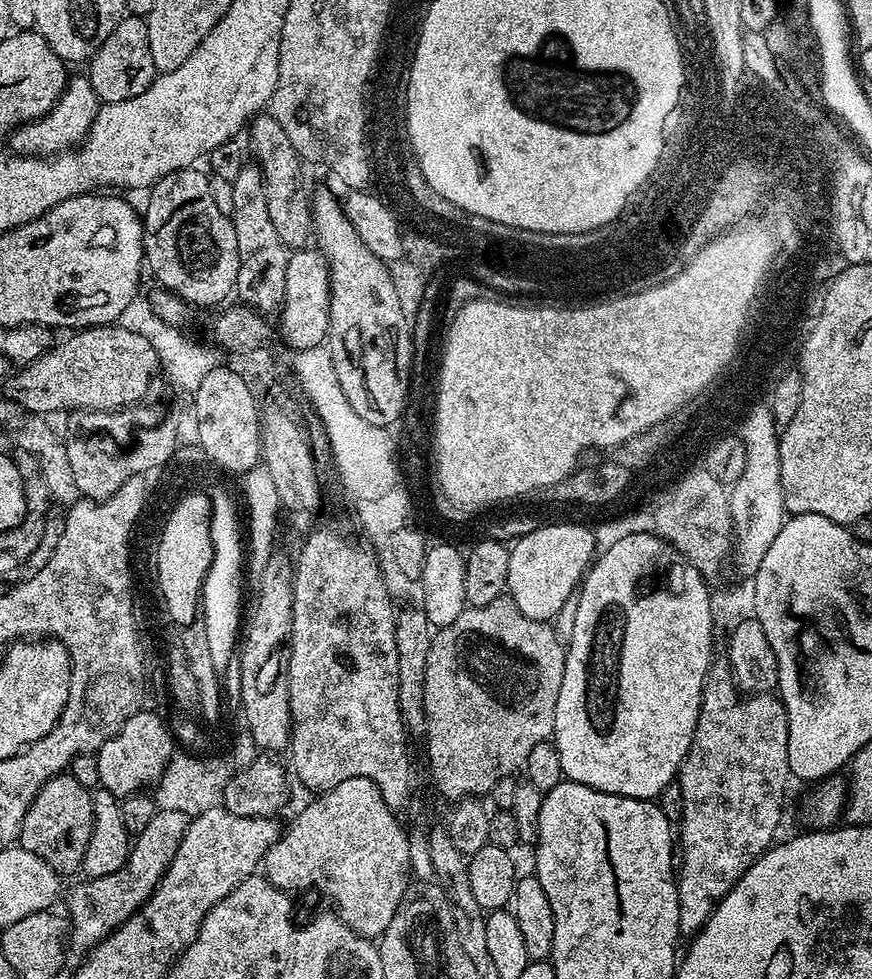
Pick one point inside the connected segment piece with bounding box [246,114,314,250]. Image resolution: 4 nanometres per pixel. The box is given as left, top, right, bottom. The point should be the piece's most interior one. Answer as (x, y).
(290, 211)

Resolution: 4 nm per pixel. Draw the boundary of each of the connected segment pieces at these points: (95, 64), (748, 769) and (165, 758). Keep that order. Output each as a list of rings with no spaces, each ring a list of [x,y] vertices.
[[[125,15],[110,30],[110,38],[98,46],[96,53],[86,64],[86,75],[94,94],[101,104],[126,102],[126,98],[138,98],[151,86],[158,75],[154,57],[150,55],[148,21],[142,16]]]
[[[713,663],[704,682],[702,706],[698,710],[692,745],[678,773],[684,807],[684,816],[678,822],[678,926],[681,937],[691,938],[702,930],[712,911],[720,905],[720,900],[726,898],[744,871],[777,839],[776,827],[780,824],[780,811],[784,808],[784,787],[790,781],[789,738],[786,706],[779,695],[742,694],[727,663]]]
[[[149,710],[135,712],[94,754],[98,766],[99,787],[110,790],[118,798],[135,796],[149,784],[155,785],[164,775],[174,753],[174,737],[169,725]]]

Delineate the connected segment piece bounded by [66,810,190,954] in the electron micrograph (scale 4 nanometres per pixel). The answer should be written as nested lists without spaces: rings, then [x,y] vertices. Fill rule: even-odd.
[[[158,810],[154,818],[146,825],[146,830],[135,833],[128,849],[128,861],[122,868],[114,870],[114,874],[106,874],[102,878],[88,878],[68,896],[68,912],[66,920],[70,925],[70,948],[79,954],[87,954],[100,941],[137,915],[147,904],[148,899],[166,874],[174,854],[178,854],[178,846],[188,829],[190,817],[186,813],[171,810]]]

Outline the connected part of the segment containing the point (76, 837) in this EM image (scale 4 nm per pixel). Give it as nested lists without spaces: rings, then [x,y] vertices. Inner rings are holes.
[[[61,774],[47,780],[42,790],[38,790],[30,810],[26,810],[26,818],[20,823],[18,844],[30,850],[30,854],[38,854],[38,858],[42,858],[55,872],[79,873],[93,826],[91,791],[82,787],[71,774]]]

